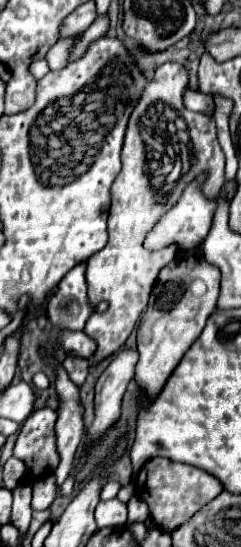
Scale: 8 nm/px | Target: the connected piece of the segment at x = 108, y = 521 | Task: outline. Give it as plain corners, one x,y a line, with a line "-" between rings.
119,499
103,501
95,509
95,521
97,521
97,527
99,529
125,525
127,523
127,505
121,503

